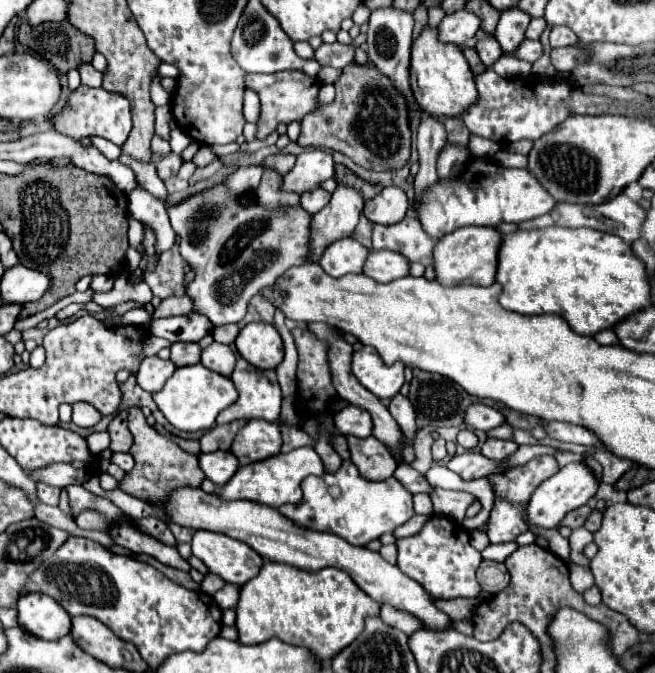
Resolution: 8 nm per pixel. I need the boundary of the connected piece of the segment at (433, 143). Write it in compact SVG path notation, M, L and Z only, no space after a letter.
M424 115L424 121L420 121L418 127L418 155L420 155L420 171L414 179L416 187L416 197L432 185L438 175L436 175L436 157L438 151L446 145L446 129L442 121L438 121L432 115Z

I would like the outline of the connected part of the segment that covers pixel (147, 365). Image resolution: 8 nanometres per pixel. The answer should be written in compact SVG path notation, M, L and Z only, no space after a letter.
M158 355L146 357L142 361L142 367L138 369L138 385L150 393L156 393L164 387L164 383L170 379L170 375L176 371L176 365L170 359L160 359Z

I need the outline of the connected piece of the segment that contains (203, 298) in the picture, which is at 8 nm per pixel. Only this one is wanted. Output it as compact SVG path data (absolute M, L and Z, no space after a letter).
M216 185L210 191L194 195L176 207L168 209L170 225L178 235L178 245L184 261L196 269L194 281L188 283L186 293L194 299L194 311L208 315L214 327L226 323L240 323L246 315L246 307L252 295L260 289L274 285L274 281L290 267L304 263L308 255L308 223L310 217L302 207L294 207L282 213L268 211L260 205L244 205L242 197L230 197L224 185Z

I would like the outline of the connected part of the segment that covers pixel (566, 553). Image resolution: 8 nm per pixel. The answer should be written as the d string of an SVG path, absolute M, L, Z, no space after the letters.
M558 529L538 531L538 535L542 535L542 537L548 539L548 543L550 543L550 551L552 551L554 555L558 555L558 557L564 559L564 561L570 557L570 543L568 543L566 537L562 537L562 535L558 533Z

